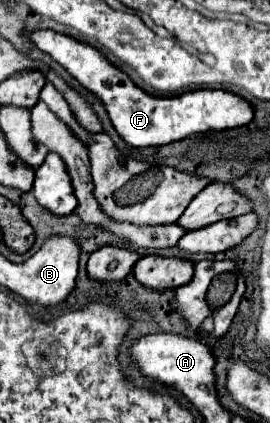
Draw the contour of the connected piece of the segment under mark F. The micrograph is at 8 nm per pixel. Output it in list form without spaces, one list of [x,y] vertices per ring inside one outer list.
[[[32,31],[28,39],[46,55],[50,55],[56,63],[60,63],[82,87],[86,87],[94,97],[98,97],[110,117],[116,133],[136,149],[142,147],[162,147],[168,143],[182,141],[196,133],[208,131],[224,131],[250,123],[252,107],[234,93],[220,89],[198,89],[188,91],[178,97],[152,97],[144,93],[140,87],[132,83],[132,79],[112,67],[102,53],[92,49],[90,45],[78,43],[72,37],[60,35],[56,31]]]

